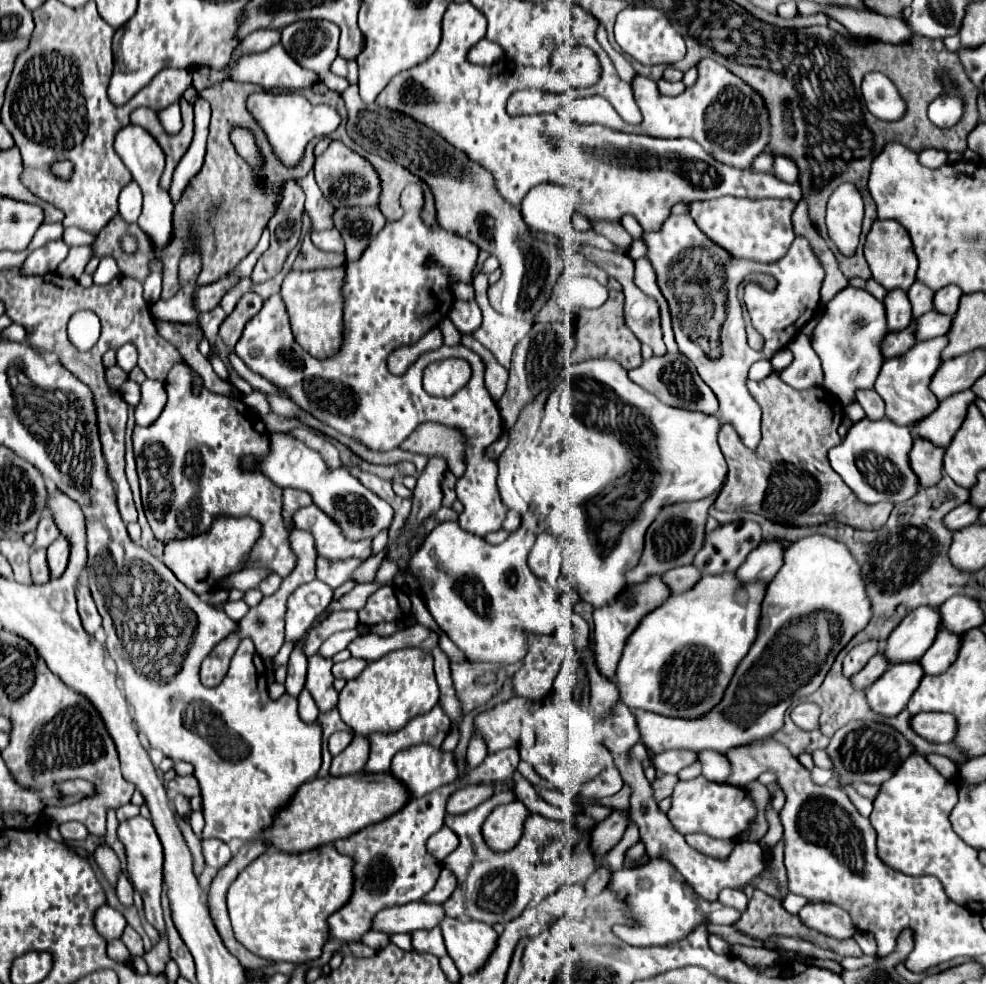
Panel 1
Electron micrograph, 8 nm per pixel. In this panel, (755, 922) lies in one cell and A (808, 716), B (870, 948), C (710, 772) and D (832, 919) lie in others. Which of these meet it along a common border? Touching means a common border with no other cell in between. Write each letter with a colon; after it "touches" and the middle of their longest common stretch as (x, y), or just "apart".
A: apart
B: touches (858, 945)
C: apart
D: touches (821, 931)

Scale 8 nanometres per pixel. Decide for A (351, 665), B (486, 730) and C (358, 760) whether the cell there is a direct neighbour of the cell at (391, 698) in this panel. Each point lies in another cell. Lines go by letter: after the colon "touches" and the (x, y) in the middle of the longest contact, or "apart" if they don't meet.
A: touches (358, 674)
B: apart
C: touches (361, 735)

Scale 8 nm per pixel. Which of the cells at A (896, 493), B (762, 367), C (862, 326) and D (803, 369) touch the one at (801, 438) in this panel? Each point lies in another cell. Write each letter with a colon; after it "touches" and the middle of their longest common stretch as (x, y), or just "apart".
A: touches (848, 485)
B: touches (762, 379)
C: touches (833, 396)
D: touches (793, 387)

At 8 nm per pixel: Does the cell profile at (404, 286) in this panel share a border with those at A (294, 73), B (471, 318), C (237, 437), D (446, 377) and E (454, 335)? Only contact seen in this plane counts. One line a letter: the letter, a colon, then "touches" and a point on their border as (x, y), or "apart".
A: apart
B: touches (450, 307)
C: apart
D: touches (439, 361)
E: touches (451, 346)

